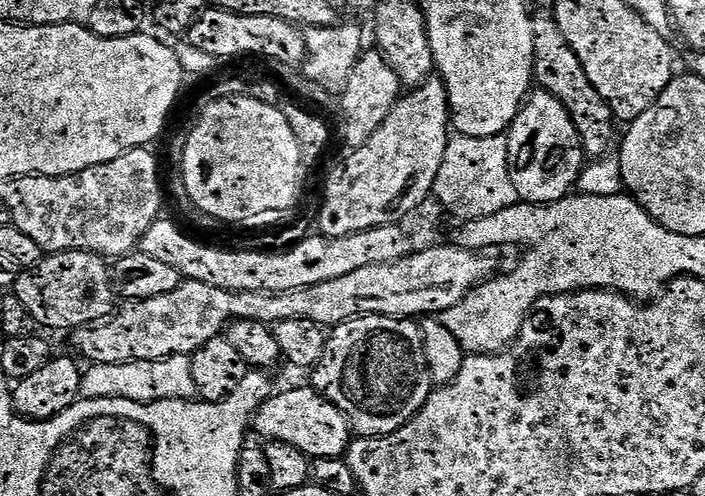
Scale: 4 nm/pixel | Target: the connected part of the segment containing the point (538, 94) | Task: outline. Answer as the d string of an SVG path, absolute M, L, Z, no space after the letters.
M536 90L529 95L521 108L512 127L506 133L508 137L508 165L510 178L514 182L517 197L525 204L553 204L564 199L577 187L580 173L586 167L584 147L580 141L578 130L570 118L570 114L562 106L557 96L549 92Z

